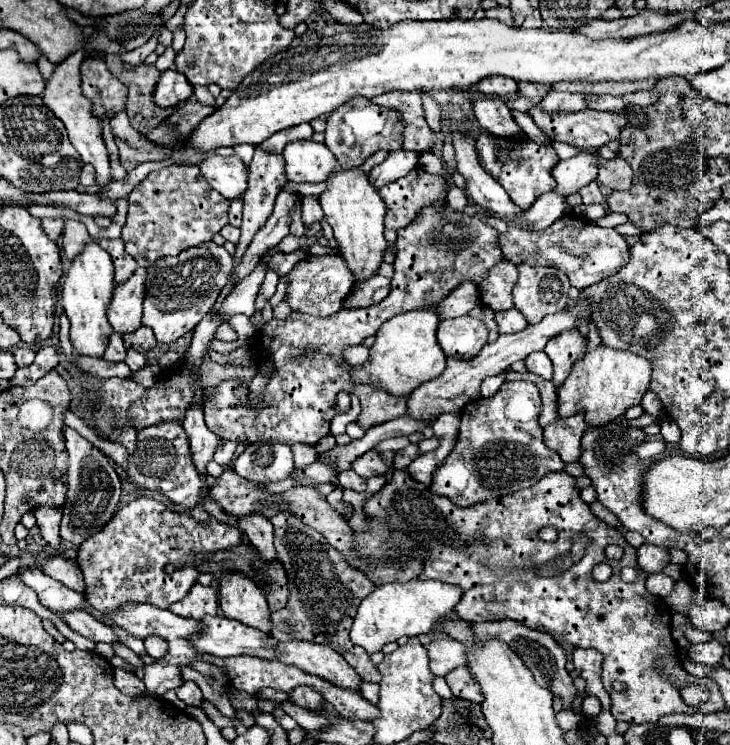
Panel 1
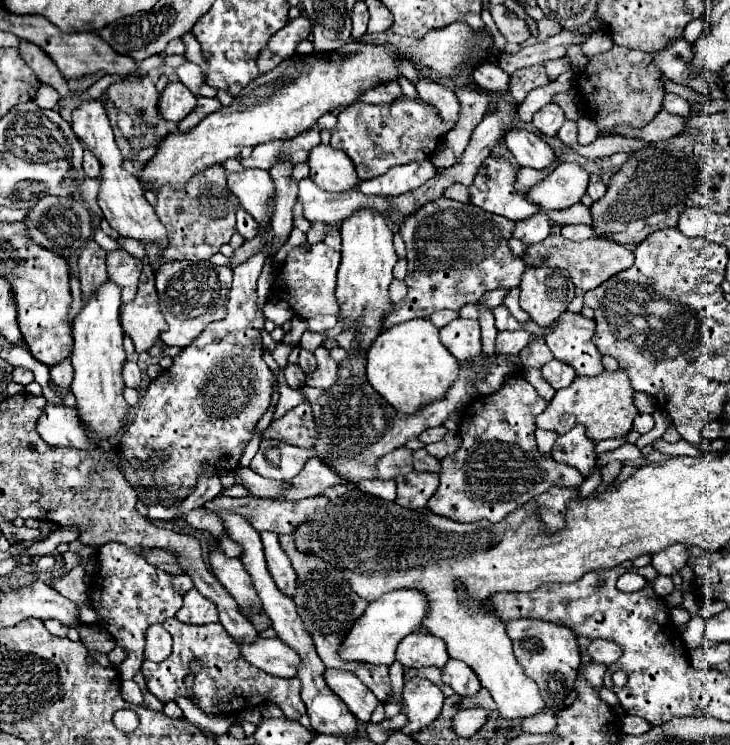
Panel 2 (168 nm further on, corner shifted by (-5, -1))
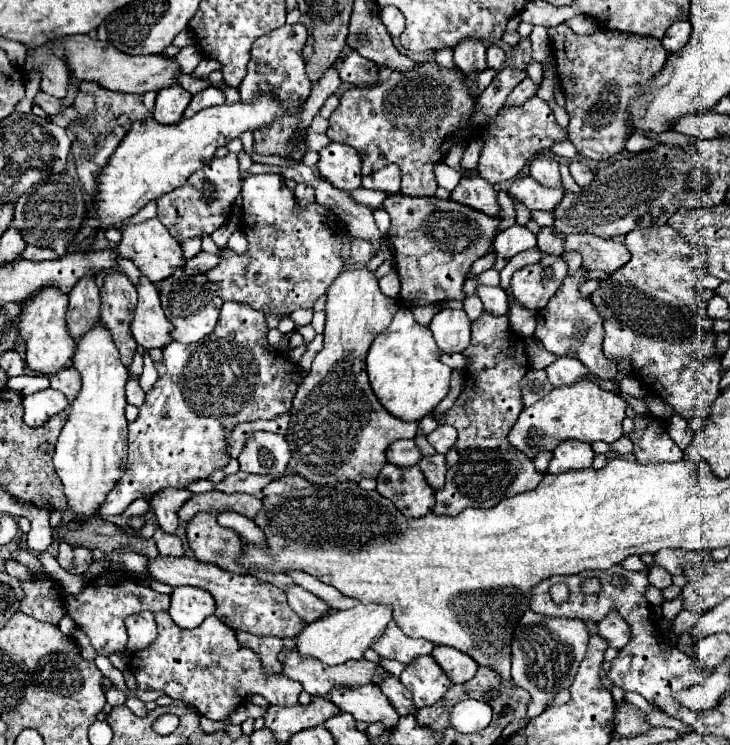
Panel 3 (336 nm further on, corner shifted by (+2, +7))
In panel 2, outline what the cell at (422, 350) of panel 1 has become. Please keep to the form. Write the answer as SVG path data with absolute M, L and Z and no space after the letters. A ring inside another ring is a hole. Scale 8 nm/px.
M416 318L382 330L368 350L366 376L372 388L396 410L414 414L422 404L442 398L458 378L458 362L450 356L428 318Z

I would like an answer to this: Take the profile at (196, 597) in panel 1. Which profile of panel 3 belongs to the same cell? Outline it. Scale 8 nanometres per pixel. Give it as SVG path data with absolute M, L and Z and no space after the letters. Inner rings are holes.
M191 586L175 588L171 594L169 614L181 628L197 628L207 616L215 614L215 600L205 590Z

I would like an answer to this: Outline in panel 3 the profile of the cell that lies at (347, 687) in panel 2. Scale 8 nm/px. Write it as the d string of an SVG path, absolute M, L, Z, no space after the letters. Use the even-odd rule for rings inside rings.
M371 684L355 690L333 688L329 700L337 704L343 712L353 714L353 718L359 722L381 722L385 728L393 728L393 724L397 724L397 720L401 718L397 712L393 712L393 704L385 700L383 692Z

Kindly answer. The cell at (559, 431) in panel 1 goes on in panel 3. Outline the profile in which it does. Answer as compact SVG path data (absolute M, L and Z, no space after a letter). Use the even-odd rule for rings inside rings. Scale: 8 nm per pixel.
M565 440L553 450L553 460L547 468L549 474L561 474L567 470L579 470L579 468L591 468L595 458L595 452L589 444L583 444L579 440Z

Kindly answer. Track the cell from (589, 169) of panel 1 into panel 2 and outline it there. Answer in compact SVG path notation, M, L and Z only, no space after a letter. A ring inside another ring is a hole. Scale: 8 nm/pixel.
M564 162L528 190L528 200L548 210L566 210L586 194L588 178L590 174L578 162Z

